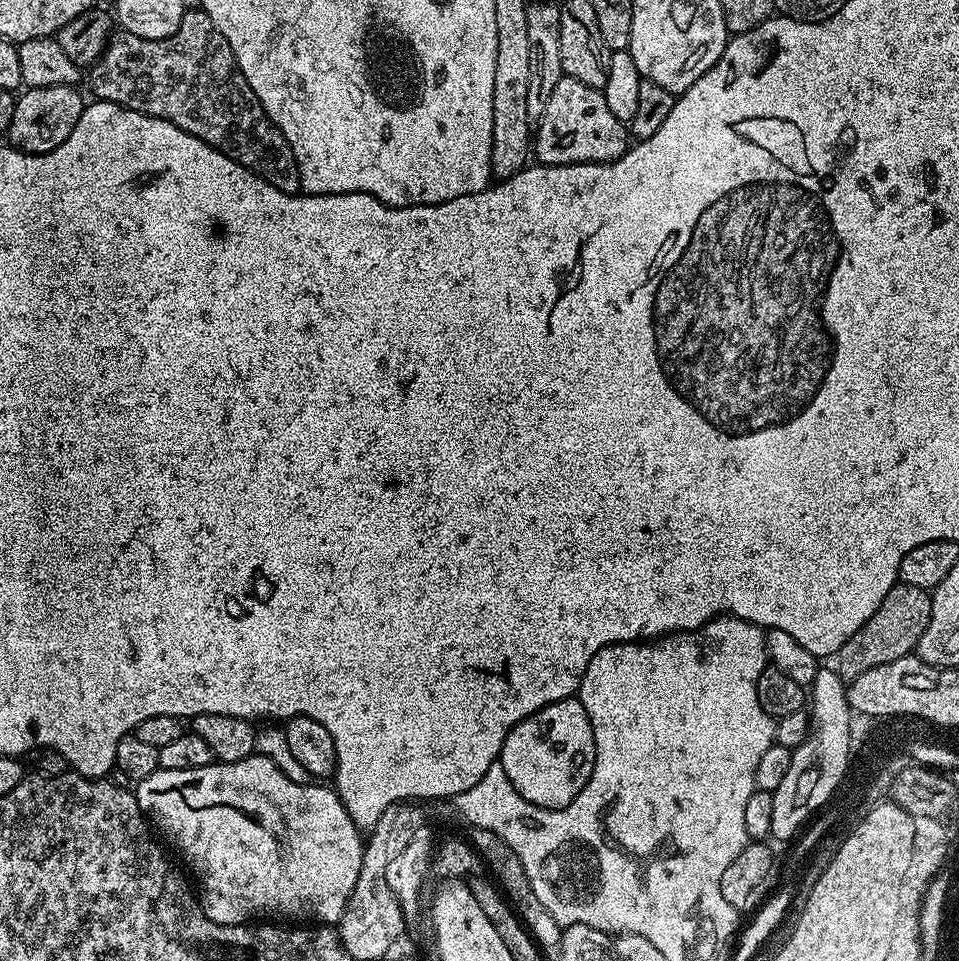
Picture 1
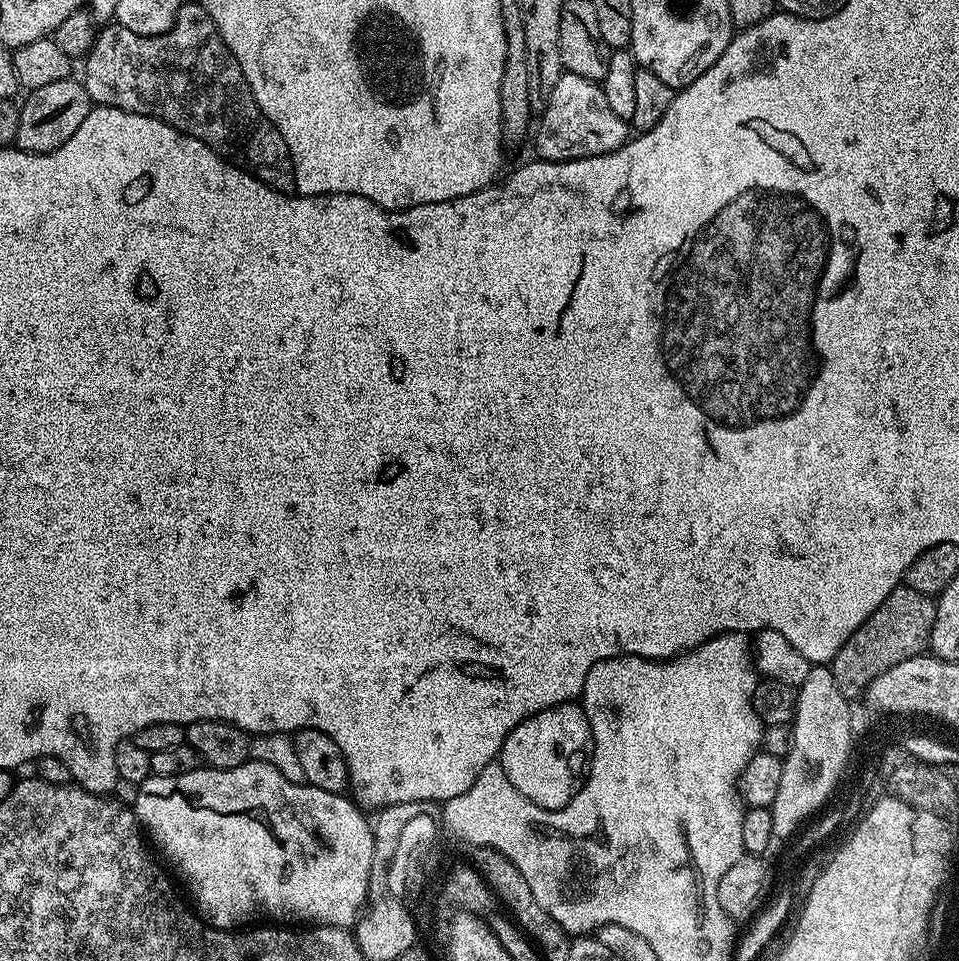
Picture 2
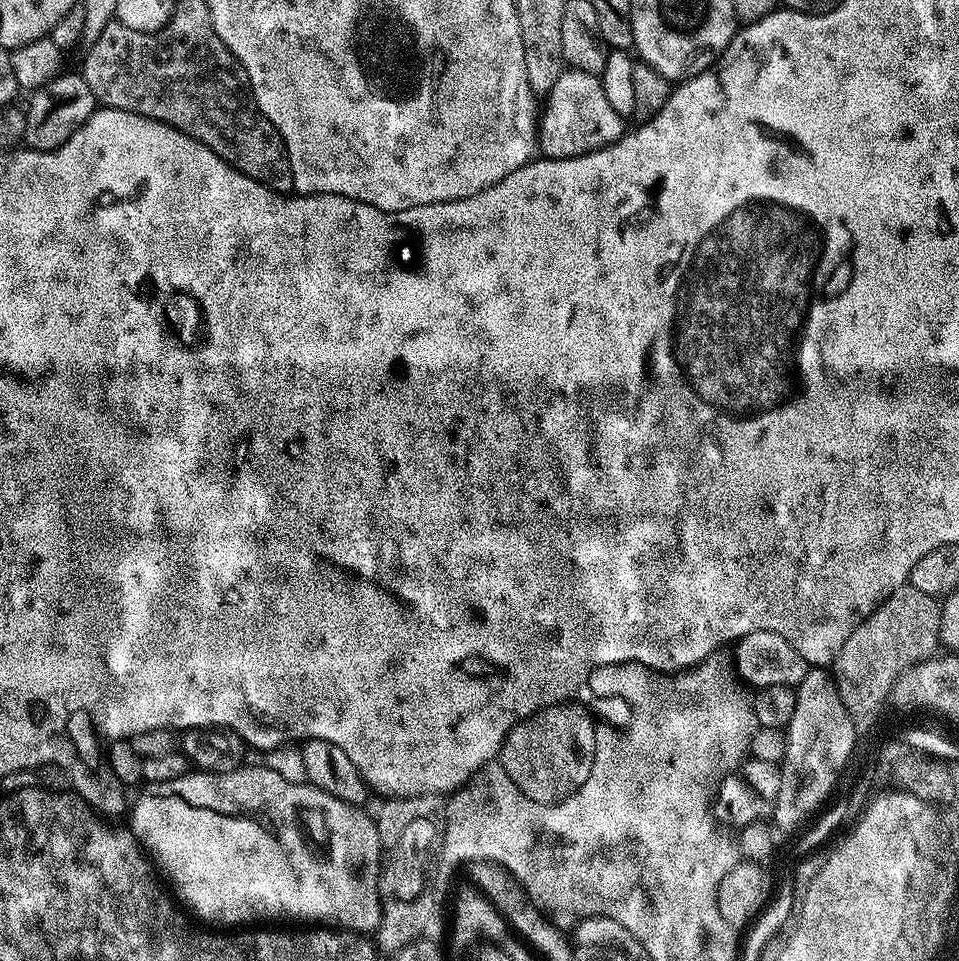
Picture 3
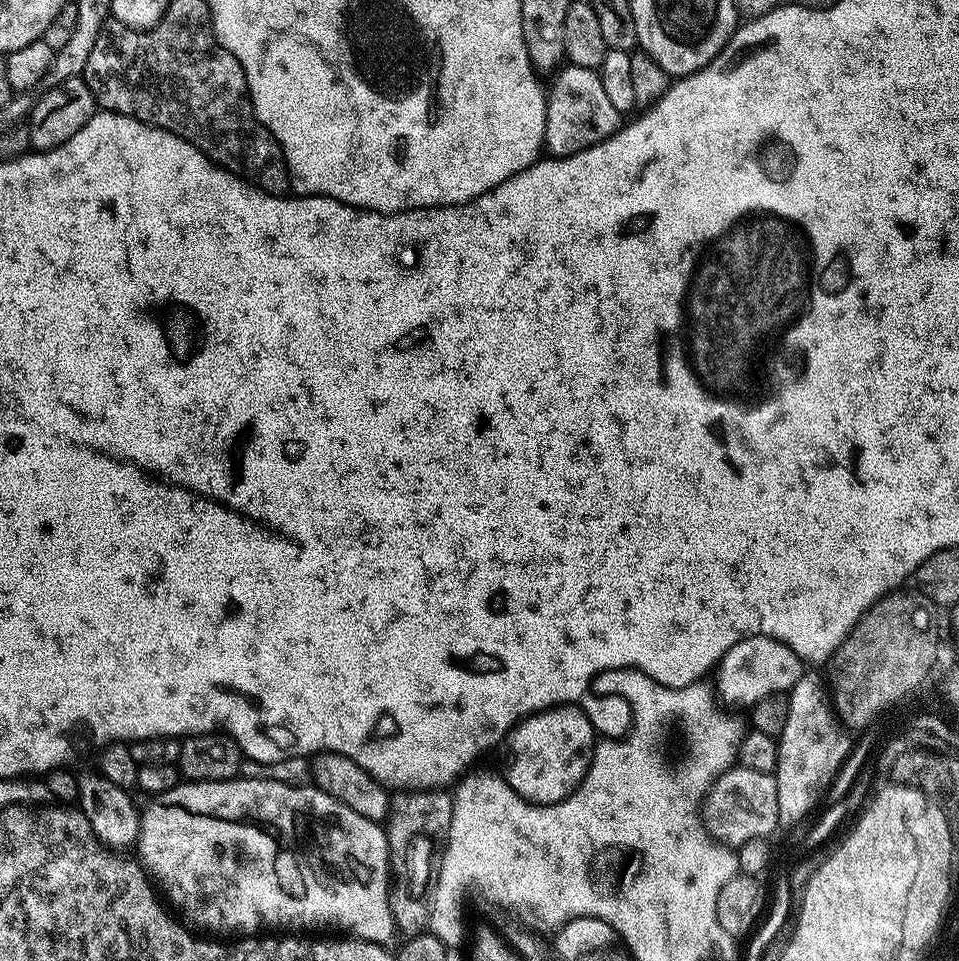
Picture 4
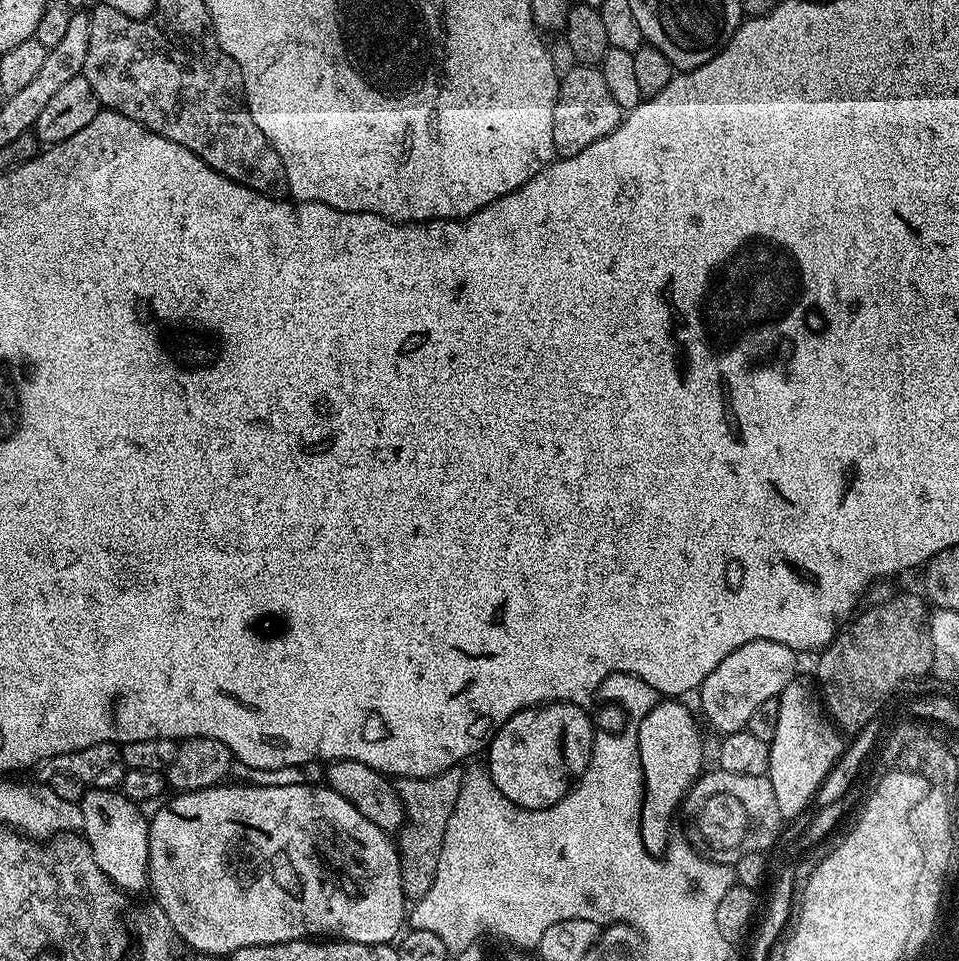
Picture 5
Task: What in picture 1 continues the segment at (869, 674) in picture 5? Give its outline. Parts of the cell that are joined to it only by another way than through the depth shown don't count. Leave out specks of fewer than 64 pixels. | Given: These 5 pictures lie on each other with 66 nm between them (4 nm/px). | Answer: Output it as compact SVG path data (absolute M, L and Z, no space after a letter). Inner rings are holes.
M897 583L882 598L882 606L874 610L874 614L850 638L845 642L834 657L835 667L841 677L850 682L858 678L858 674L866 674L866 670L874 670L874 666L886 666L886 662L894 662L903 656L913 655L916 644L922 638L926 626L930 622L930 610L932 598L929 589L910 586L909 584Z

